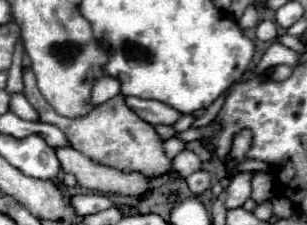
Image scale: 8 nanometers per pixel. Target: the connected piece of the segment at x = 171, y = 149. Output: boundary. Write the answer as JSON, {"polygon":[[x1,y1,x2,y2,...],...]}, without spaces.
{"polygon":[[172,137,172,139,164,141,164,151,170,159,174,159,180,151,184,151,184,147,186,147,186,143,180,137]]}

